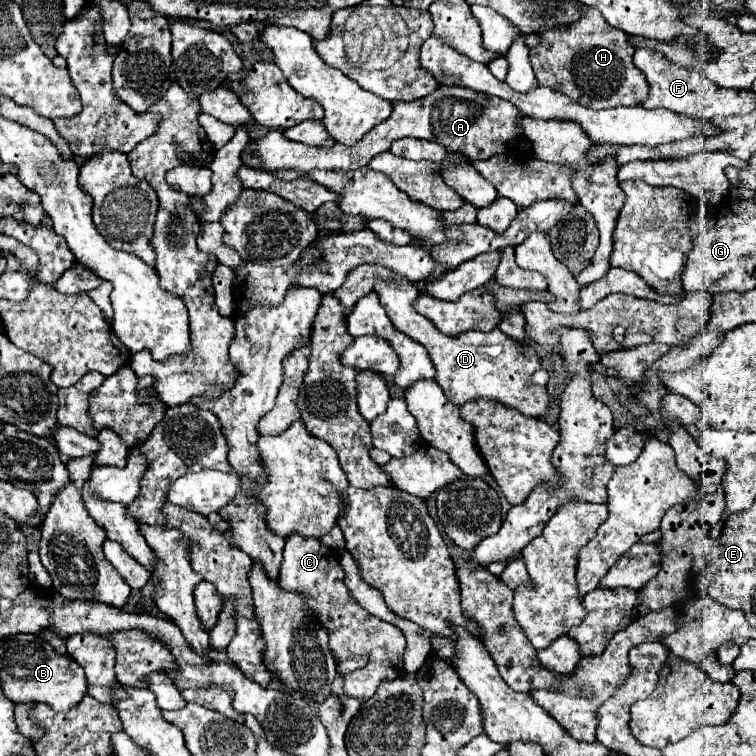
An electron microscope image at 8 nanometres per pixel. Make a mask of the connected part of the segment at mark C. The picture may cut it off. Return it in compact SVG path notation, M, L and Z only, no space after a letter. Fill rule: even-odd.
M300 534L288 536L278 580L284 590L300 592L308 598L310 608L314 610L322 626L328 628L330 650L336 660L346 660L348 656L360 656L360 654L370 656L368 666L350 672L346 676L344 690L348 696L354 696L358 700L368 700L370 696L374 696L378 684L384 678L392 680L404 674L402 666L402 654L406 648L404 634L394 624L388 624L372 616L350 598L348 588L344 586L344 570L338 562L336 550L324 546L318 538L304 538Z

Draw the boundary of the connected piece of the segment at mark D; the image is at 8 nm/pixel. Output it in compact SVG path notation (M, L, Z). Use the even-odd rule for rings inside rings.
M378 280L374 286L374 292L378 294L380 304L384 306L392 324L400 332L410 336L412 340L420 342L428 350L430 360L432 360L434 370L436 370L434 380L438 382L438 386L444 390L446 398L452 404L462 406L468 400L490 398L490 400L502 402L510 408L518 408L526 416L544 418L548 414L546 388L536 386L530 380L532 374L542 368L542 360L532 346L524 346L524 344L512 340L510 336L506 336L498 328L494 328L492 332L486 332L486 334L476 332L476 330L464 332L460 336L440 334L440 330L434 328L432 320L428 320L426 316L418 314L412 308L412 302L418 296L418 288L414 288L412 284L396 288L394 284Z

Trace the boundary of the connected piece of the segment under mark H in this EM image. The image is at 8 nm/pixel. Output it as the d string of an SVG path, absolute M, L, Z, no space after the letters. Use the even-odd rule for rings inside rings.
M586 8L584 16L568 28L538 32L542 42L530 50L530 62L540 86L548 86L590 108L640 106L648 98L646 76L632 64L634 48L628 34L612 28L604 16Z

